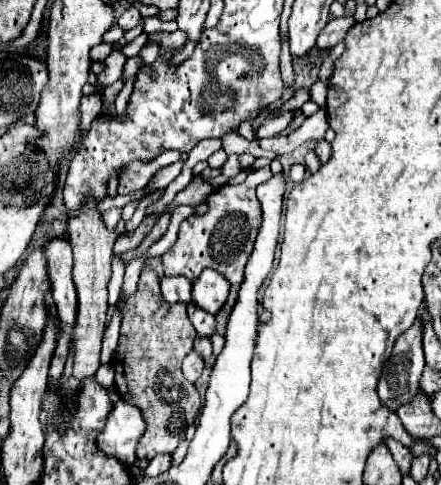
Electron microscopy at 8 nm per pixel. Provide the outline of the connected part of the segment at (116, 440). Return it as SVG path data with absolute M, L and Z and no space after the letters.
M120 400L112 412L108 414L106 426L100 432L98 448L104 454L116 456L126 466L132 466L136 462L136 444L138 438L144 432L144 420L140 416L140 410L124 400Z

